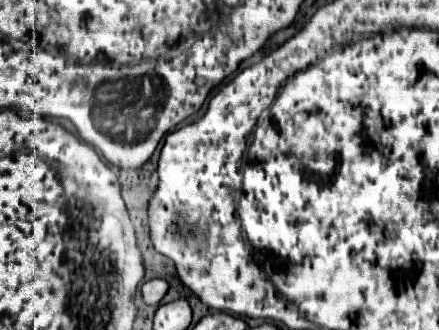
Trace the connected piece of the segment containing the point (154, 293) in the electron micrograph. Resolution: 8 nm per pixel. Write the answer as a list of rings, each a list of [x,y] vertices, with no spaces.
[[[149,280],[141,286],[141,296],[143,296],[143,302],[145,304],[159,304],[161,298],[165,296],[167,292],[167,282],[165,280]]]

